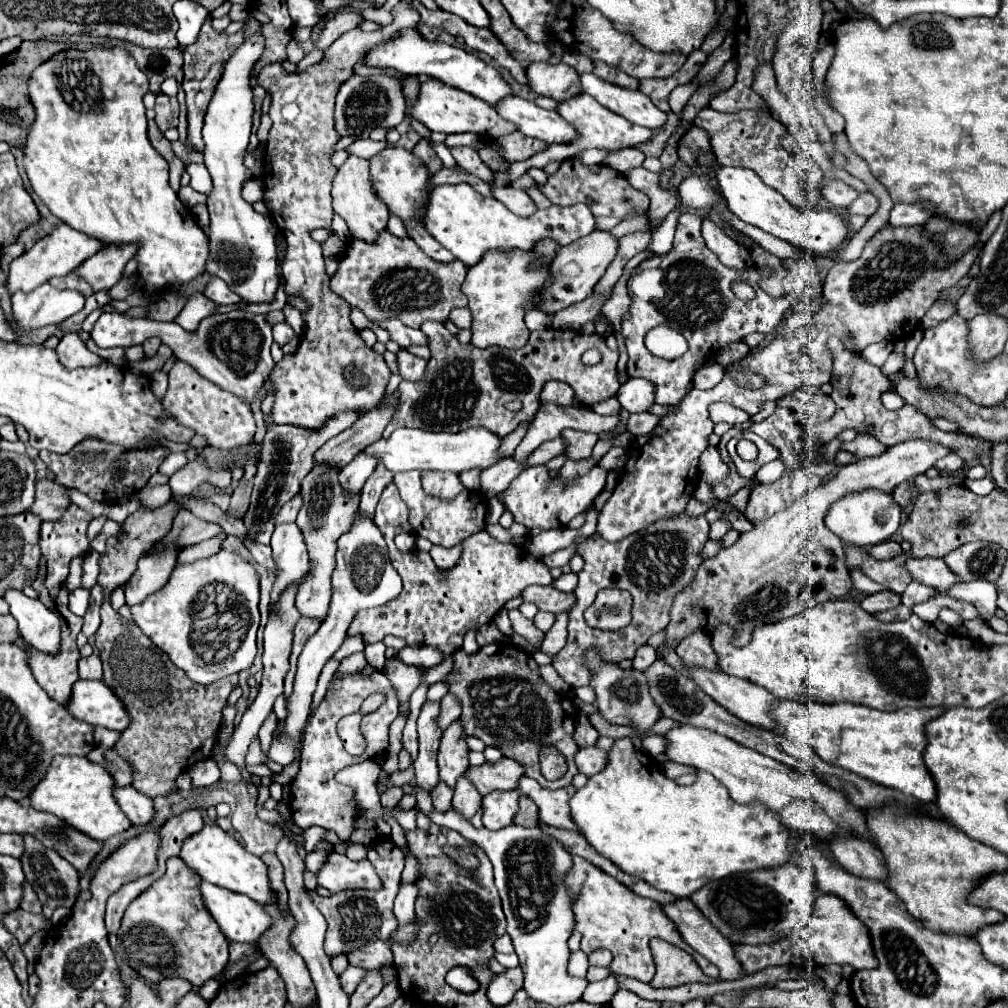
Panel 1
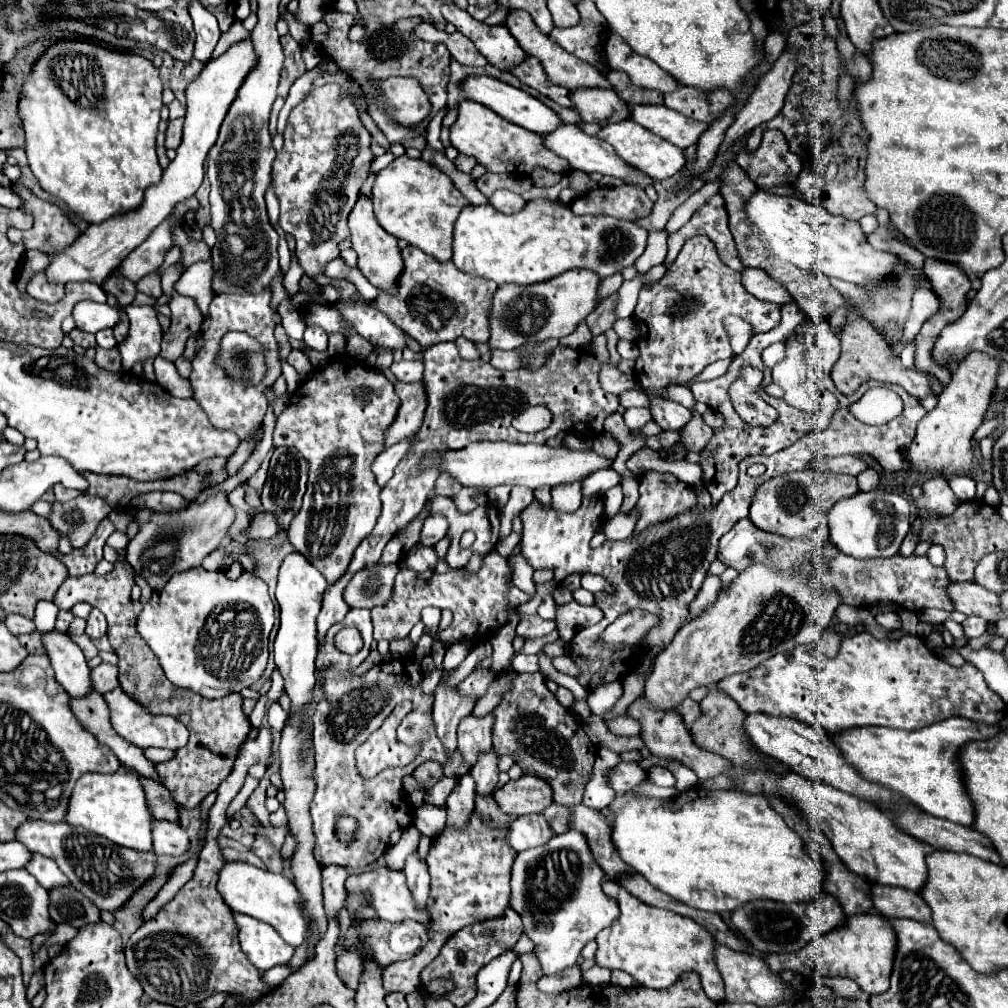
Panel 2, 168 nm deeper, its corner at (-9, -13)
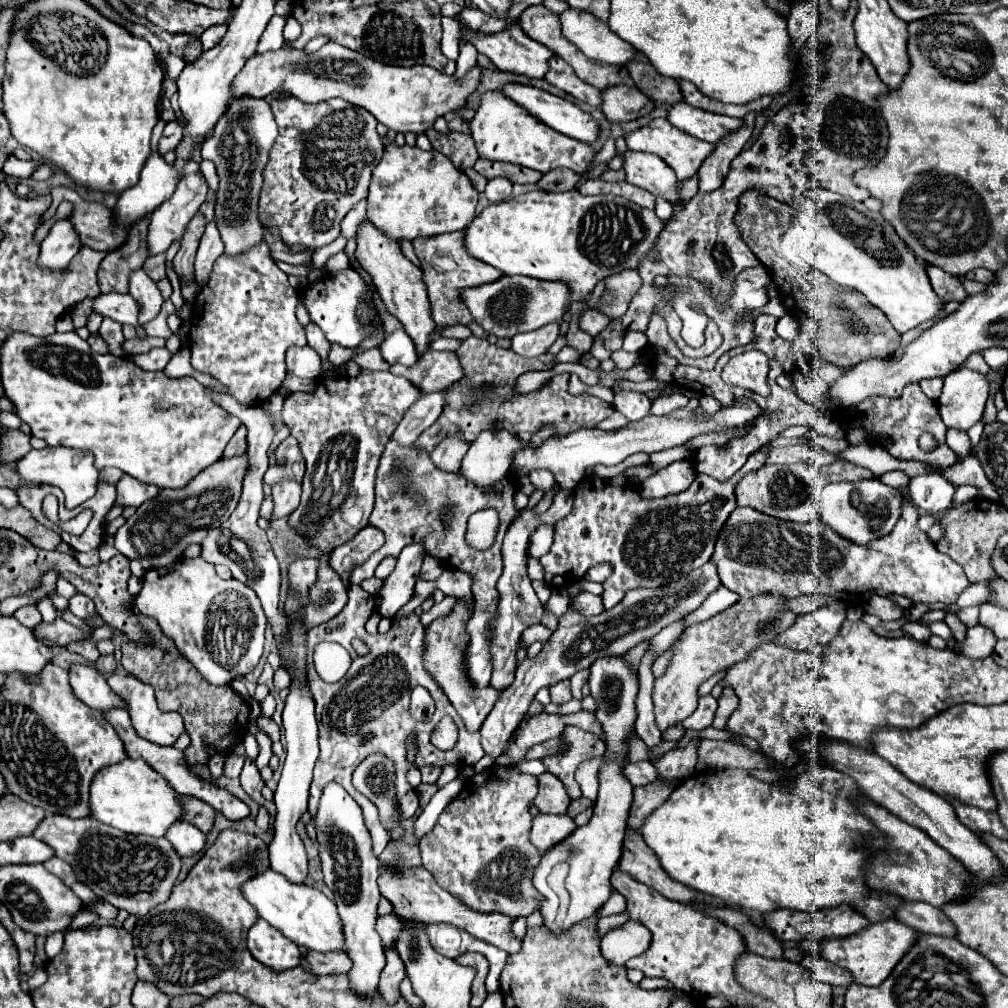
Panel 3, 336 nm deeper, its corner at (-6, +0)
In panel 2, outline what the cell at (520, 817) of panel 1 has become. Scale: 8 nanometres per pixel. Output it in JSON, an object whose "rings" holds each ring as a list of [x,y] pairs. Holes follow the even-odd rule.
{"rings":[[[552,803],[546,811],[544,811],[550,827],[556,831],[556,833],[566,833],[568,831],[568,807],[562,807],[562,805],[556,805]]]}

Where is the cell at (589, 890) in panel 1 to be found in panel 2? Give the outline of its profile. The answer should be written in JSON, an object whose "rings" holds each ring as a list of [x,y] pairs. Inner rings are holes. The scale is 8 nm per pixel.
{"rings":[[[604,881],[602,887],[608,897],[616,899],[620,915],[614,921],[614,925],[602,929],[596,937],[596,963],[600,967],[626,971],[650,989],[668,989],[684,973],[698,973],[704,993],[714,1003],[724,1003],[724,981],[714,961],[714,949],[718,941],[712,937],[712,933],[708,933],[704,927],[700,927],[696,921],[688,917],[642,903],[616,881]]]}

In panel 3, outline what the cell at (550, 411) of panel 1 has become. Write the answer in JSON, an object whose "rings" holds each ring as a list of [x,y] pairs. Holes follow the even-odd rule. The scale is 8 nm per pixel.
{"rings":[[[705,396],[705,398],[701,398],[699,400],[699,408],[701,408],[701,414],[705,412],[705,414],[715,414],[719,408],[721,408],[721,404],[715,400],[715,398],[711,398],[711,396]]]}

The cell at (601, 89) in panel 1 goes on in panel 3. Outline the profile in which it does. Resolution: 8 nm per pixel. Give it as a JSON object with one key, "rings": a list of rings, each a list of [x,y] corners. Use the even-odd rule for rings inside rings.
{"rings":[[[685,102],[671,104],[669,110],[667,110],[667,120],[675,128],[681,128],[683,132],[687,132],[687,134],[691,134],[691,136],[695,136],[699,140],[711,142],[711,144],[715,144],[727,132],[737,130],[741,126],[739,118],[705,112],[705,110],[693,108],[693,106],[685,104]]]}

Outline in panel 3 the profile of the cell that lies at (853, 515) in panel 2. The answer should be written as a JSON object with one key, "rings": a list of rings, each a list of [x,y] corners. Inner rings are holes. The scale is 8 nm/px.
{"rings":[[[879,478],[827,484],[819,494],[821,520],[831,526],[839,536],[861,546],[869,544],[875,538],[883,538],[893,530],[893,526],[901,518],[901,504],[903,492],[883,484]]]}

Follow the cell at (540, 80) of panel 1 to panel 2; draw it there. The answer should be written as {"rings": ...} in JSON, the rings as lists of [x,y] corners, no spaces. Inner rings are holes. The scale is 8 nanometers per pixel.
{"rings":[[[576,89],[570,95],[576,105],[576,111],[586,123],[592,121],[606,125],[610,119],[614,121],[630,119],[628,103],[622,101],[614,89]]]}

